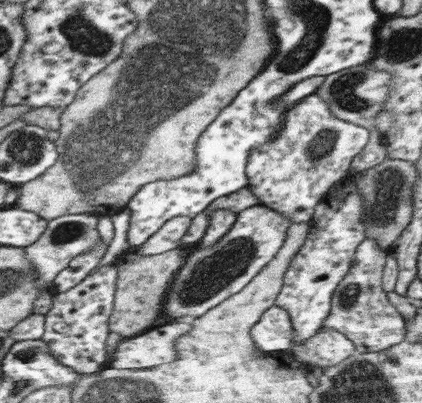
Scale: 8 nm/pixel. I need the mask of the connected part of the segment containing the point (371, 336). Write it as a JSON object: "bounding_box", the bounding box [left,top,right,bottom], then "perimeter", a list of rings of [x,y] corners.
{"bounding_box":[325,236,405,354],"perimeter":[[[367,236],[357,252],[349,274],[341,280],[333,294],[333,308],[325,326],[345,334],[355,344],[355,354],[385,352],[401,342],[405,342],[405,320],[389,304],[387,292],[383,290],[383,268],[387,262],[387,252],[383,252],[375,238]]]}

